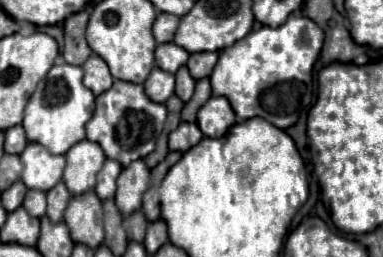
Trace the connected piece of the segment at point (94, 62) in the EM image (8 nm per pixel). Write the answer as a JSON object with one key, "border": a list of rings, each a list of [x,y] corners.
{"border":[[[93,54],[91,58],[87,58],[87,62],[83,64],[83,70],[85,70],[85,86],[95,96],[99,96],[99,94],[103,94],[103,92],[107,92],[111,88],[113,76],[111,76],[107,64],[99,56]]]}

